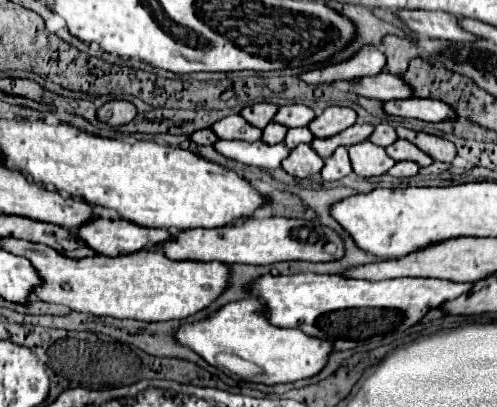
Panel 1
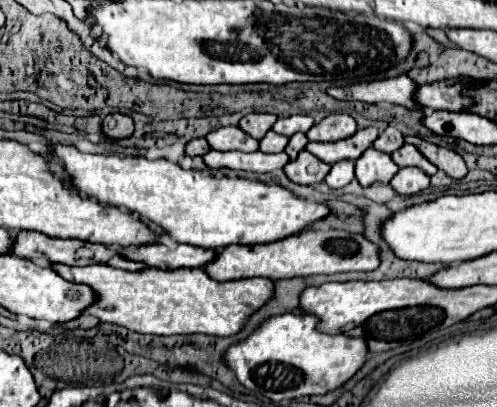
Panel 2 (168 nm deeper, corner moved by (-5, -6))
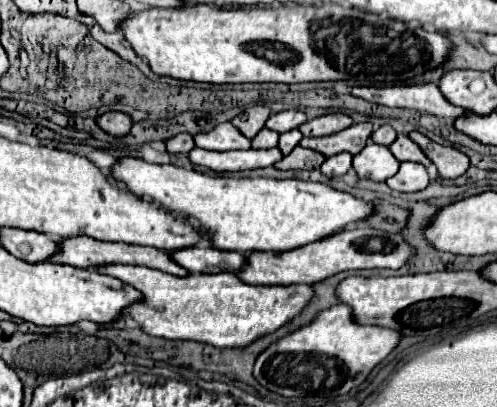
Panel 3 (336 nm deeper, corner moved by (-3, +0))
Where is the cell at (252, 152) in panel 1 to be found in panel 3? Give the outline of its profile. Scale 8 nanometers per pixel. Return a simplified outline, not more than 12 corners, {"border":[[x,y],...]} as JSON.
{"border":[[194,148],[194,166],[214,172],[266,168],[282,160],[278,148],[212,152]]}

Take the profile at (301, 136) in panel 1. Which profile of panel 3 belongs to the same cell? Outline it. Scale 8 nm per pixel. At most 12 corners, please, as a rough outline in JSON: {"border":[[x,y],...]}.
{"border":[[300,130],[280,134],[278,148],[286,156],[302,140]]}

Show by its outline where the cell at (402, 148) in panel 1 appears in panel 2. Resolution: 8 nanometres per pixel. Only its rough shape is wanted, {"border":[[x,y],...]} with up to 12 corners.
{"border":[[404,144],[392,154],[400,168],[416,166],[428,176],[436,168],[412,144]]}

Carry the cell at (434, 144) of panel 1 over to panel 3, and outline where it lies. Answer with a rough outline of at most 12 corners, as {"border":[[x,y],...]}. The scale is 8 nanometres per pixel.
{"border":[[420,132],[410,138],[434,162],[442,178],[462,176],[470,160]]}

